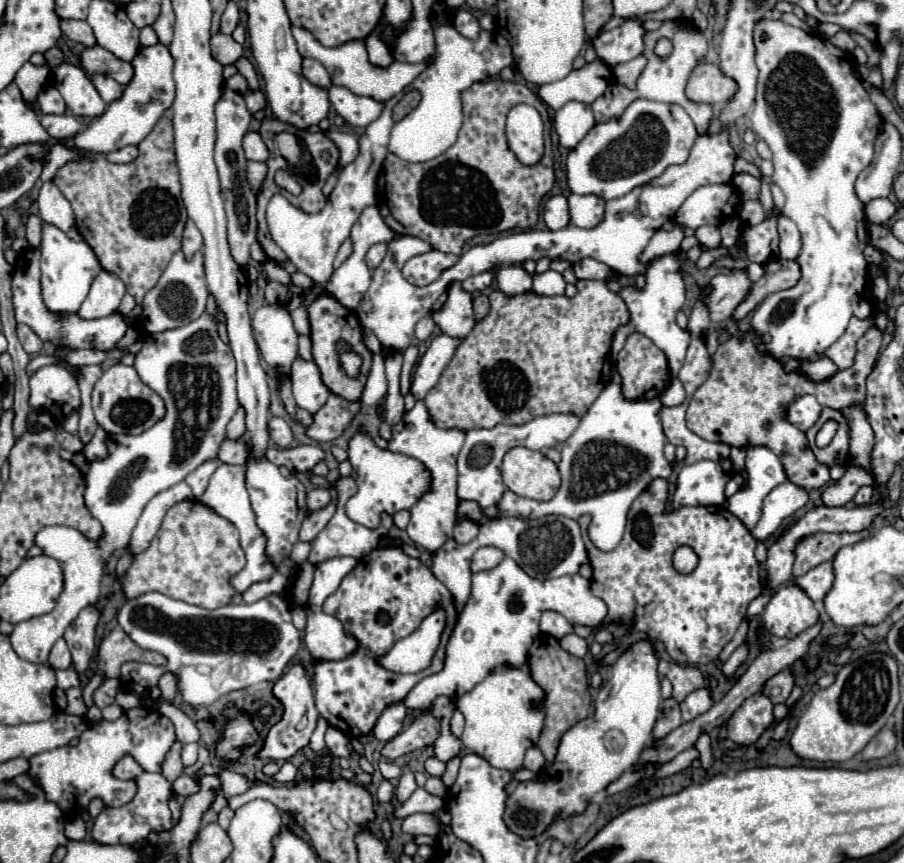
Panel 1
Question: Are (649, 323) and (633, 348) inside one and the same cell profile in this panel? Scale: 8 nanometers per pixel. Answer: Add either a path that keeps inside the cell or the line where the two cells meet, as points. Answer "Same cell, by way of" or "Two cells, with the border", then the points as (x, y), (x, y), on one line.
Two cells, with the border (615, 360), (618, 353), (622, 350), (626, 339), (632, 333), (642, 333), (642, 335), (649, 337), (666, 354), (671, 374), (674, 377)

